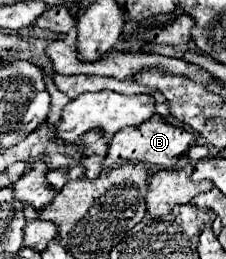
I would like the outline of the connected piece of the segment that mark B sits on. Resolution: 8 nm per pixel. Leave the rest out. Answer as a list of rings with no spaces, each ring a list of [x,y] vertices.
[[[155,114],[153,118],[149,118],[141,126],[123,128],[111,138],[105,166],[117,168],[117,166],[125,164],[127,160],[141,160],[141,162],[149,162],[149,164],[159,164],[163,168],[173,168],[177,164],[179,156],[185,154],[189,150],[189,146],[193,146],[193,140],[195,140],[195,134],[191,134],[183,126],[171,124],[171,122],[163,120],[159,114]]]

